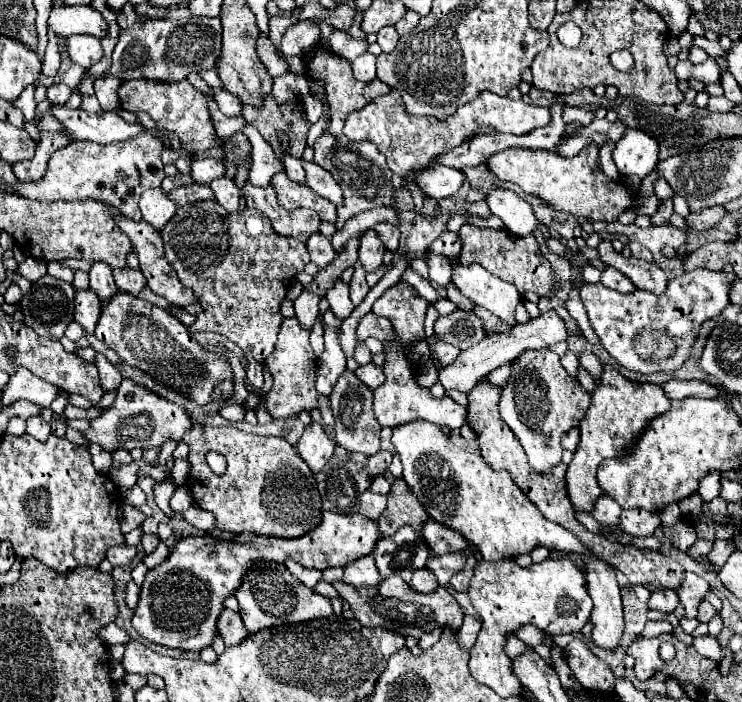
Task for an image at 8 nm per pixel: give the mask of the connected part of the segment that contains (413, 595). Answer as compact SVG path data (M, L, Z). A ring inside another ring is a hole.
M389 576L379 582L379 588L351 588L351 584L337 580L333 582L335 590L339 592L341 600L345 600L355 614L355 618L363 626L379 626L385 630L393 630L403 636L415 636L421 638L423 632L431 632L437 626L451 626L463 624L463 610L457 604L457 600L451 596L451 592L443 586L439 586L435 592L419 594L407 586L399 576Z

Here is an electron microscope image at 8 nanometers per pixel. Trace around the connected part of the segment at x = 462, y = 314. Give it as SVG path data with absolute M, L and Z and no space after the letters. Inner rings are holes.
M455 310L447 316L439 316L435 322L435 336L441 342L447 342L457 348L469 348L485 338L483 322L475 316L475 312Z

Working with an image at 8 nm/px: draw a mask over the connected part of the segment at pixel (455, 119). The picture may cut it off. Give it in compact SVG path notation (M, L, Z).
M391 90L385 96L375 98L365 108L355 110L347 116L343 134L349 140L369 140L377 144L379 152L387 156L387 166L391 172L405 176L411 170L425 168L431 164L437 156L451 152L455 146L459 146L469 136L477 134L479 128L489 126L497 132L511 132L511 134L527 134L535 128L541 128L549 124L551 114L543 106L525 104L523 100L511 100L507 96L499 96L493 92L481 92L473 102L463 104L457 108L455 114L451 114L445 120L437 120L433 116L411 116L405 110L405 104L401 100L401 94Z

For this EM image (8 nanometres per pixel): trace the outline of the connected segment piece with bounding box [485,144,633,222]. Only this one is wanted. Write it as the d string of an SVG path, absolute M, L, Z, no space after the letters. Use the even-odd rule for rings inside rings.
M595 144L583 148L583 152L573 158L563 158L553 150L507 148L491 154L485 166L499 182L517 184L525 194L537 196L551 210L583 216L589 220L613 222L623 210L631 208L633 194L627 186L623 186L623 182L607 178L599 170L597 160L599 160L599 148L595 148Z

